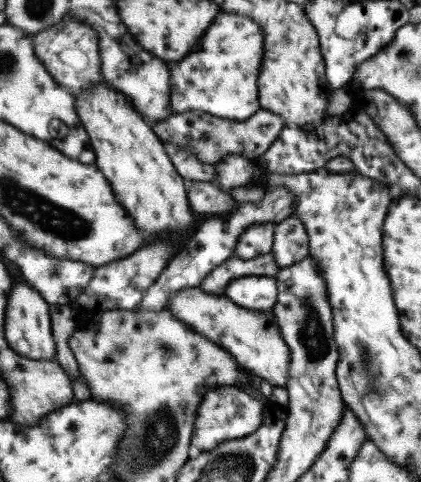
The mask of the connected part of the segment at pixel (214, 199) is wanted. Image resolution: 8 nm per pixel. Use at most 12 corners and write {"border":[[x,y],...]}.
{"border":[[187,180],[191,207],[229,216],[240,203],[213,181]]}

